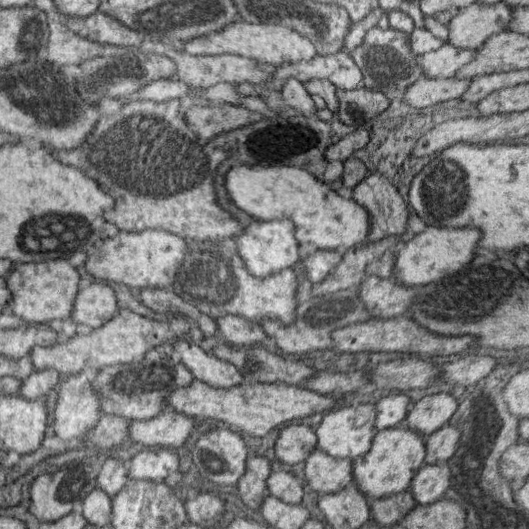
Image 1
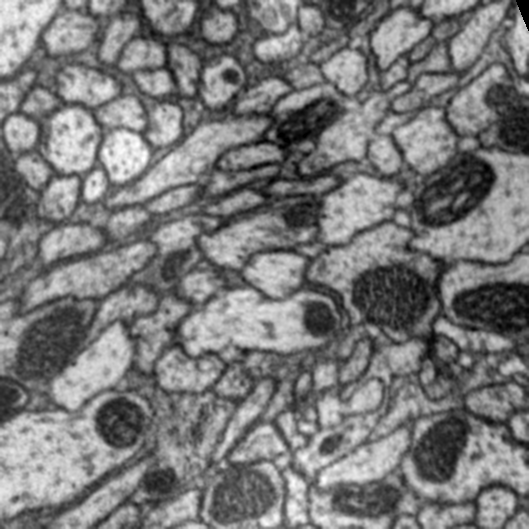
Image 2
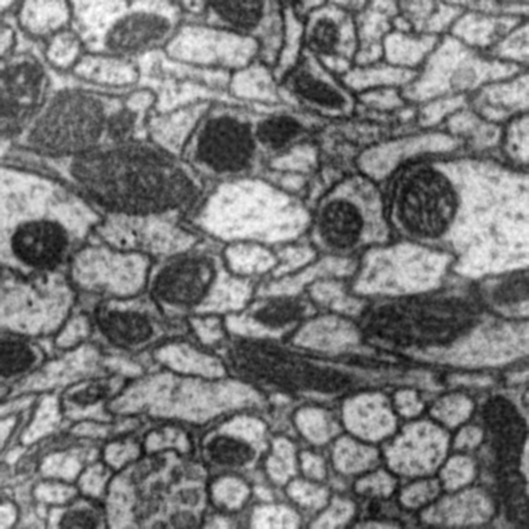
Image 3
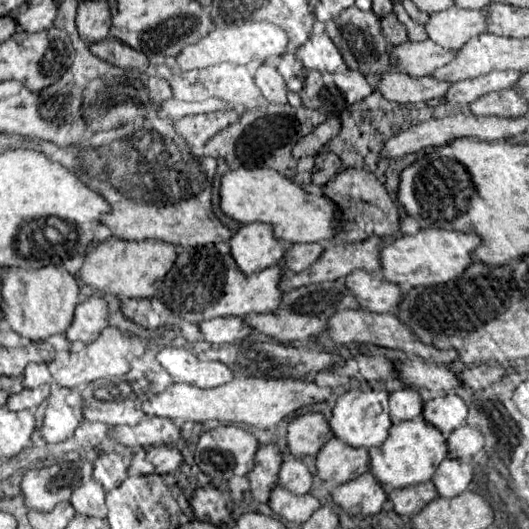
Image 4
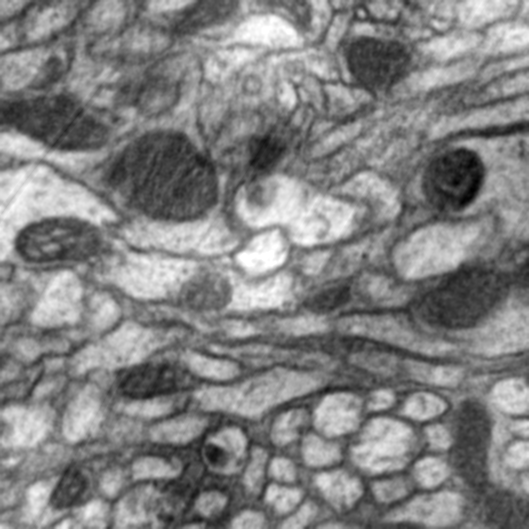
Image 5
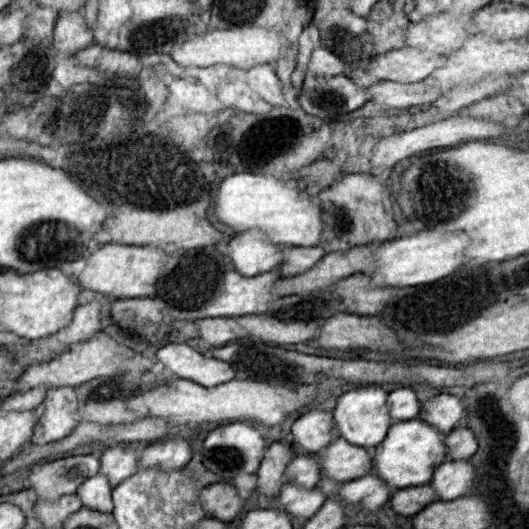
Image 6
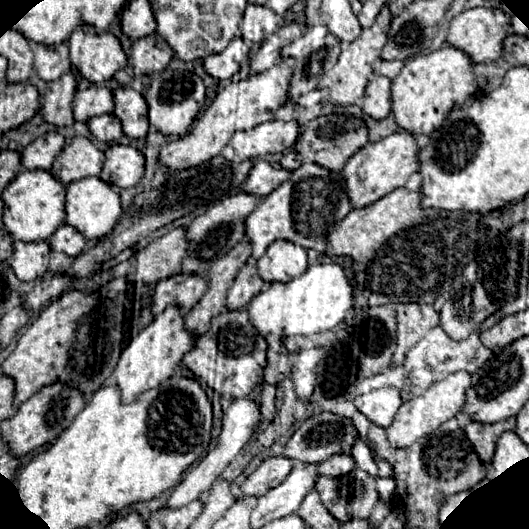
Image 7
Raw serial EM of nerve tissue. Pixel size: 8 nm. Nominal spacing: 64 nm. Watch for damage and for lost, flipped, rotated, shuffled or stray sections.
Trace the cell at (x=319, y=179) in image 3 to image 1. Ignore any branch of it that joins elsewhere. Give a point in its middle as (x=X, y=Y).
(x=354, y=172)

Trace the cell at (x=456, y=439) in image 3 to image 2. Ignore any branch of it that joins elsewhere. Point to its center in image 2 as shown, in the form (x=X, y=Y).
(x=35, y=171)

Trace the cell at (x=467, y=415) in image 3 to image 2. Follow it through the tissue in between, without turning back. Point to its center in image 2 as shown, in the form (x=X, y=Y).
(x=58, y=199)

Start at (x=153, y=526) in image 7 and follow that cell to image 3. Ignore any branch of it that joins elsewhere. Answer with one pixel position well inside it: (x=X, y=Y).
(x=479, y=134)

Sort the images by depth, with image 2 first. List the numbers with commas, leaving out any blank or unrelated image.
2, 5, 1, 4, 6, 7, 3

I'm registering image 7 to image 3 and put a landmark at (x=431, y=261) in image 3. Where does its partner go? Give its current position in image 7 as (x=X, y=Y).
(x=143, y=372)

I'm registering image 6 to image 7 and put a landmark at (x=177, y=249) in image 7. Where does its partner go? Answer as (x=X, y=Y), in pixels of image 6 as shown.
(x=324, y=330)

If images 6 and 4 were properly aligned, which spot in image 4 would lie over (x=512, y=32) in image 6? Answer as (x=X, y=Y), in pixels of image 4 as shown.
(x=508, y=34)

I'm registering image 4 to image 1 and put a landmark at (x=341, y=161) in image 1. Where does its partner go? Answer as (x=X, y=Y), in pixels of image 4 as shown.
(x=317, y=154)

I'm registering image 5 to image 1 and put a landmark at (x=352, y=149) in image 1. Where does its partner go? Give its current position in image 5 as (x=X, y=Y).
(x=333, y=145)

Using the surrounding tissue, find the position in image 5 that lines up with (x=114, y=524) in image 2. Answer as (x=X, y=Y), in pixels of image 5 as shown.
(x=521, y=82)

